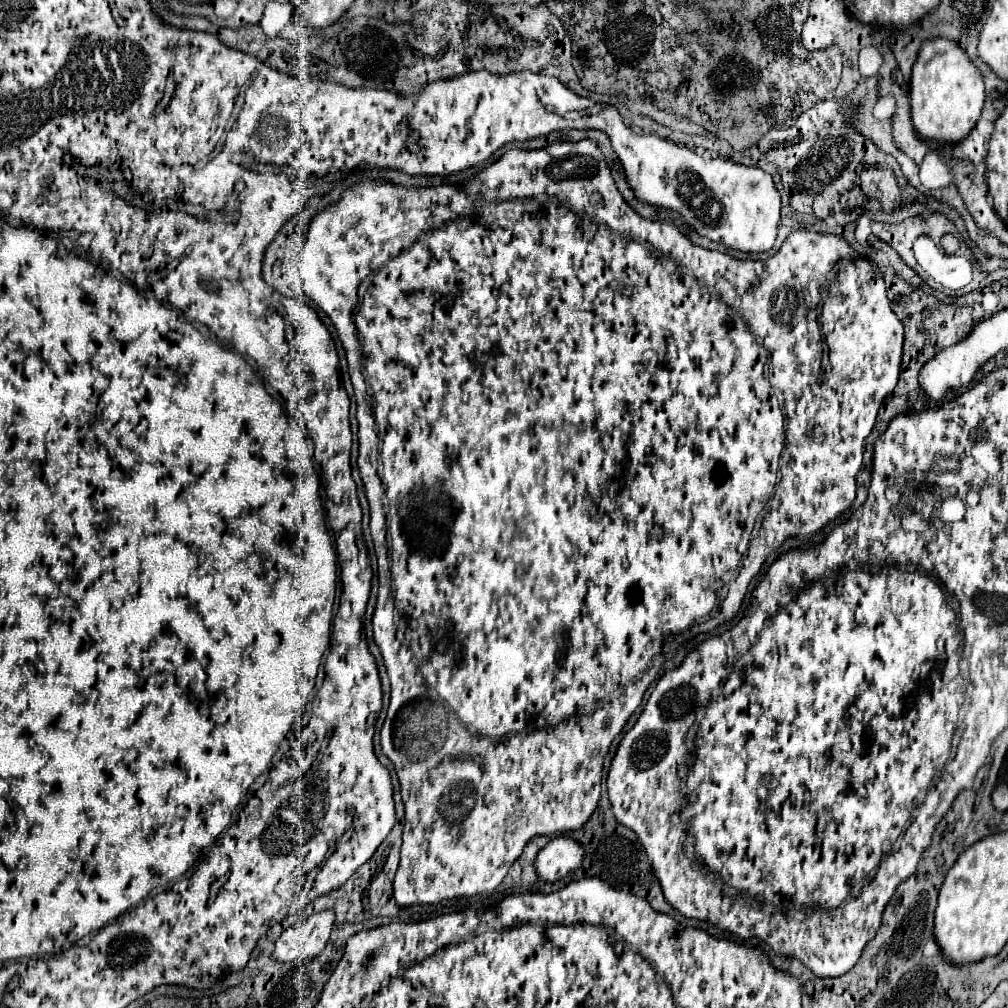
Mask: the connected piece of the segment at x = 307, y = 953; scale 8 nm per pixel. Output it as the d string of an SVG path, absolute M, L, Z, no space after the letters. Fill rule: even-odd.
M323 910L293 924L277 938L273 958L279 962L293 962L319 956L329 940L333 922L335 914L331 910Z

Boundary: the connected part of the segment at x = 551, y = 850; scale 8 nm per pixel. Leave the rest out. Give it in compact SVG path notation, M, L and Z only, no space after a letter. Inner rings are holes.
M557 836L537 854L537 860L535 860L537 876L543 878L545 882L559 882L569 872L575 872L577 868L581 868L583 860L585 860L583 844L567 836Z

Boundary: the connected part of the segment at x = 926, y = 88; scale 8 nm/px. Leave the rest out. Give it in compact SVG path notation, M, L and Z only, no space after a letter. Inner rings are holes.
M931 38L921 44L911 76L911 122L919 136L935 142L959 142L981 116L985 102L983 76L967 52L953 40Z

